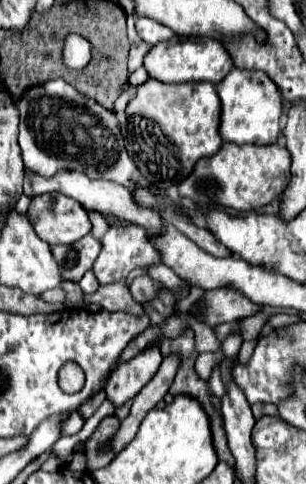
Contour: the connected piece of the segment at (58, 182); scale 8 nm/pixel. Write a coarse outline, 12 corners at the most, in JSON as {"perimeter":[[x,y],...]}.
{"perimeter":[[78,170],[46,178],[34,172],[34,194],[62,192],[86,210],[128,220],[150,236],[164,230],[156,210],[136,206],[130,190]]}

